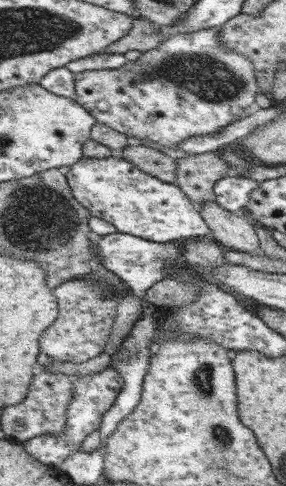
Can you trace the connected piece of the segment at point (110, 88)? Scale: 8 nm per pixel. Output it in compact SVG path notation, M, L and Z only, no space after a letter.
M210 27L209 29L200 29L199 31L193 31L189 33L179 33L168 38L164 38L163 41L157 44L157 47L150 49L149 51L141 52L141 56L134 61L128 61L124 67L119 69L99 69L95 71L81 72L74 74L74 93L75 101L77 101L81 106L84 106L90 114L95 117L95 120L99 124L110 127L129 139L141 138L153 141L153 143L158 143L159 145L177 149L176 145L187 137L191 135L210 135L219 131L221 127L229 125L233 119L240 119L239 115L243 117L243 111L253 105L253 97L255 93L259 93L257 89L258 82L255 78L255 70L253 69L252 62L247 58L237 54L233 51L226 50L221 46L219 42L219 27Z

